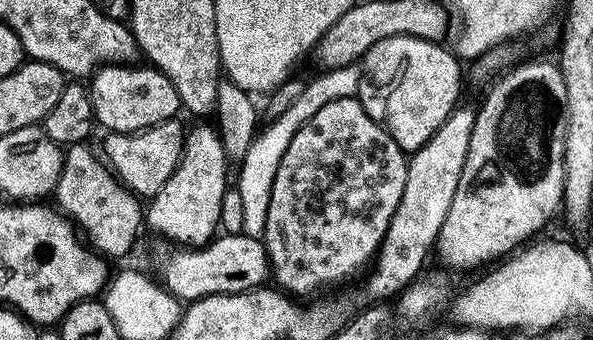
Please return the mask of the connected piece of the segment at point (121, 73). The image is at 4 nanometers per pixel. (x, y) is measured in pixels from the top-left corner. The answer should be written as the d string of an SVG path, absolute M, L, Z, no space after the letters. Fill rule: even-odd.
M151 64L104 65L91 74L88 94L92 96L95 124L108 133L140 133L158 123L173 120L182 106L178 91L163 74Z

